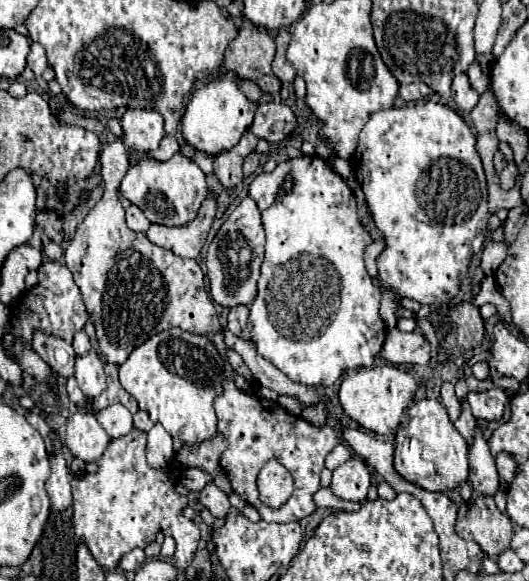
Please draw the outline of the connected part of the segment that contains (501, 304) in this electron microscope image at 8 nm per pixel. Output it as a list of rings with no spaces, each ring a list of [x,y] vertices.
[[[485,277],[485,281],[481,283],[479,293],[477,293],[477,295],[475,295],[475,299],[473,299],[473,305],[477,305],[477,307],[481,307],[483,303],[493,303],[493,305],[497,307],[499,315],[501,315],[507,323],[511,323],[509,303],[505,301],[505,297],[501,295],[501,291],[497,289],[497,285],[495,285],[495,279],[493,279],[493,277]]]

